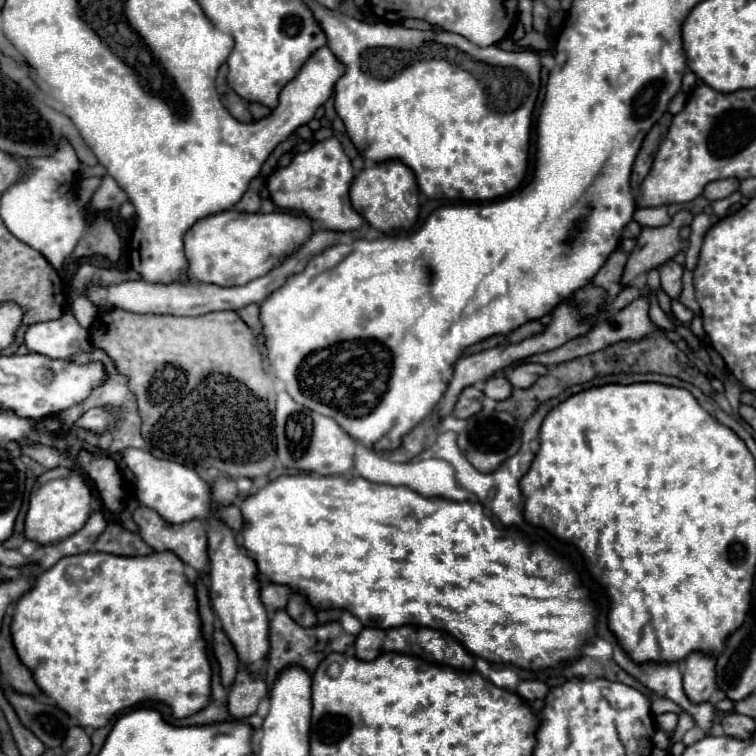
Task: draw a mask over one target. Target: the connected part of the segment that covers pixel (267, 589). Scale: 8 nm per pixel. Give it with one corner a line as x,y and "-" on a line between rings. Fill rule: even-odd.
269,584
269,586
263,586
261,590
261,600
263,604
269,608
285,608
287,606
287,600
289,600
289,594
291,594
291,588
289,586
283,586
283,584

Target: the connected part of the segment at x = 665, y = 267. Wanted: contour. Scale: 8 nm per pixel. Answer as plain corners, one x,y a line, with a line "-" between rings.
667,260
665,264
659,266
659,274
661,274
661,288
675,300
681,294
683,266
679,266
675,260

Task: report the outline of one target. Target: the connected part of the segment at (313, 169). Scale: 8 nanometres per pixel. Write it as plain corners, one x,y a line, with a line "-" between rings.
327,138
317,142
307,152
295,154
289,166
275,170
267,182
267,188
271,192
271,200
279,208
301,210
323,230
351,232
361,228
365,222
365,218
349,204
349,184
353,182
353,176
351,160
343,152
341,142
337,138

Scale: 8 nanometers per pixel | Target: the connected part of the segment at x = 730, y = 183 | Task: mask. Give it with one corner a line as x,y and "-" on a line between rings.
725,178
725,180
715,180
713,184
707,184
703,196
705,196
709,202
715,202
715,200
727,198
727,196
733,194
735,190
739,190
739,180
737,180
737,178

